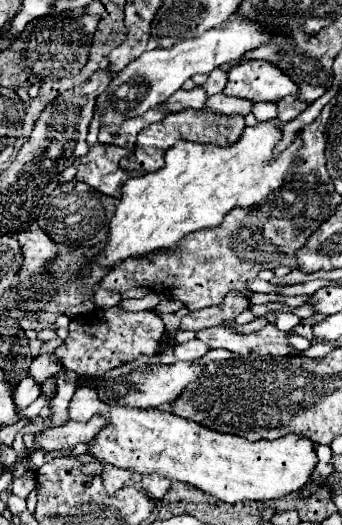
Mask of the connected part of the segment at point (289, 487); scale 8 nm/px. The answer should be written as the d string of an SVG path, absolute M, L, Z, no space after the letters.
M78 386L68 406L68 418L88 422L92 416L104 416L108 420L98 436L86 442L88 452L96 460L138 474L174 478L230 504L246 500L276 500L284 494L296 492L308 482L318 464L312 442L298 434L288 434L272 442L250 442L242 436L222 434L194 420L184 420L170 410L108 406L98 398L94 388Z

